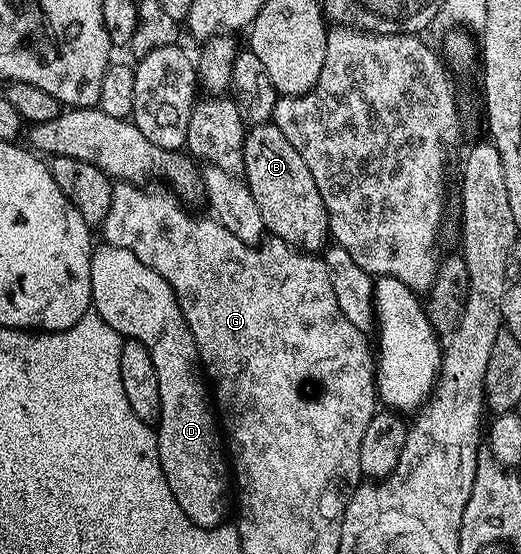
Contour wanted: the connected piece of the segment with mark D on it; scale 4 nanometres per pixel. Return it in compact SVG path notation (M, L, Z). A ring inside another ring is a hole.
M104 242L101 243L101 245L101 248L99 245L92 249L92 261L90 262L90 286L92 287L91 307L101 318L103 318L103 320L106 321L106 323L110 326L114 326L114 330L119 332L121 336L129 340L142 342L142 346L146 346L146 350L150 350L150 362L154 362L154 374L158 374L160 418L158 421L158 431L156 432L156 445L158 446L158 454L160 455L162 474L166 478L166 482L170 486L170 490L178 502L178 506L182 506L186 518L192 524L195 524L197 528L219 528L221 524L225 523L226 516L224 516L224 511L227 510L228 504L230 508L230 468L224 457L226 448L222 443L222 432L218 427L218 416L214 411L213 401L210 399L210 388L206 383L205 369L200 363L200 355L196 349L194 334L190 332L190 326L180 309L180 303L176 297L176 291L166 282L166 278L162 278L162 274L150 270L150 266L146 266L146 262L138 262L138 258L134 258L134 254L130 254L130 250L126 250L122 246L118 246L111 242Z

